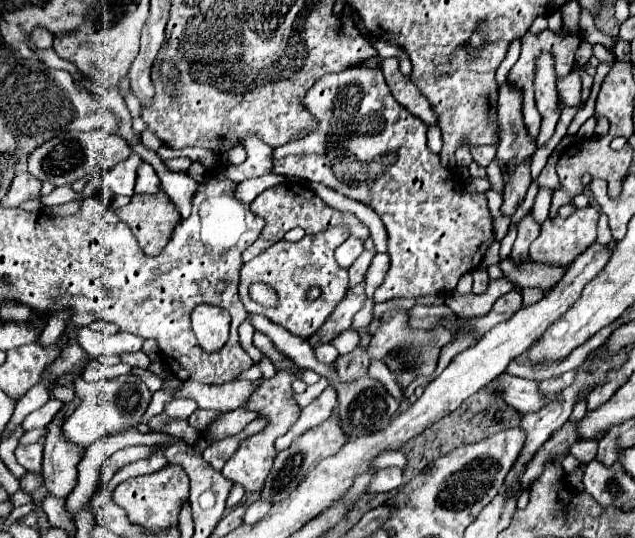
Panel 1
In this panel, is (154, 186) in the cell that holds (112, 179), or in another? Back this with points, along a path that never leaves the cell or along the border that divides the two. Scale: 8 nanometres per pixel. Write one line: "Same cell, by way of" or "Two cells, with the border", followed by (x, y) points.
Two cells, with the border (135, 194), (134, 189), (136, 187), (137, 170), (138, 167), (140, 167), (140, 165), (144, 163)

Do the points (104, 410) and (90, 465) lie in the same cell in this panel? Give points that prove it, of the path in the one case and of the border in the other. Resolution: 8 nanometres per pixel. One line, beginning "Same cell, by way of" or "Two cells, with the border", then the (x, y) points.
Two cells, with the border (84, 449), (90, 448), (105, 435), (123, 432), (124, 429), (135, 426)

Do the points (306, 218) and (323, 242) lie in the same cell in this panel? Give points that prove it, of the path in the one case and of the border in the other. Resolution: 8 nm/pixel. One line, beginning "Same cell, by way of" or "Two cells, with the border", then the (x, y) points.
Two cells, with the border (307, 234), (317, 235), (318, 233), (321, 233), (322, 231), (329, 229), (330, 227), (346, 226), (350, 230), (351, 236)

